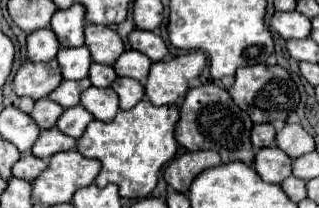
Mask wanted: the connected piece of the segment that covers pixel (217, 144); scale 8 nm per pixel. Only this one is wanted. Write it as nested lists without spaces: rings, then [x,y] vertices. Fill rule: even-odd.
[[[216,84],[190,88],[180,108],[180,122],[176,126],[176,140],[186,150],[216,150],[224,164],[240,160],[248,166],[254,164],[254,146],[250,142],[252,120],[242,112],[230,94]]]

